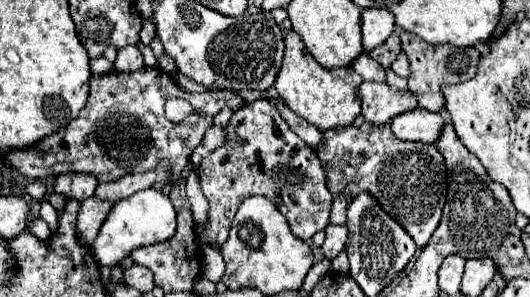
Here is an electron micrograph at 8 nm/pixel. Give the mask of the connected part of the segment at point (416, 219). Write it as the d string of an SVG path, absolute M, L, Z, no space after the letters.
M368 121L362 127L328 129L322 137L320 149L314 149L314 153L322 161L332 197L344 195L346 199L354 199L358 193L370 193L418 247L428 245L440 221L448 189L444 157L436 145L400 141L392 135L390 125L370 125Z

